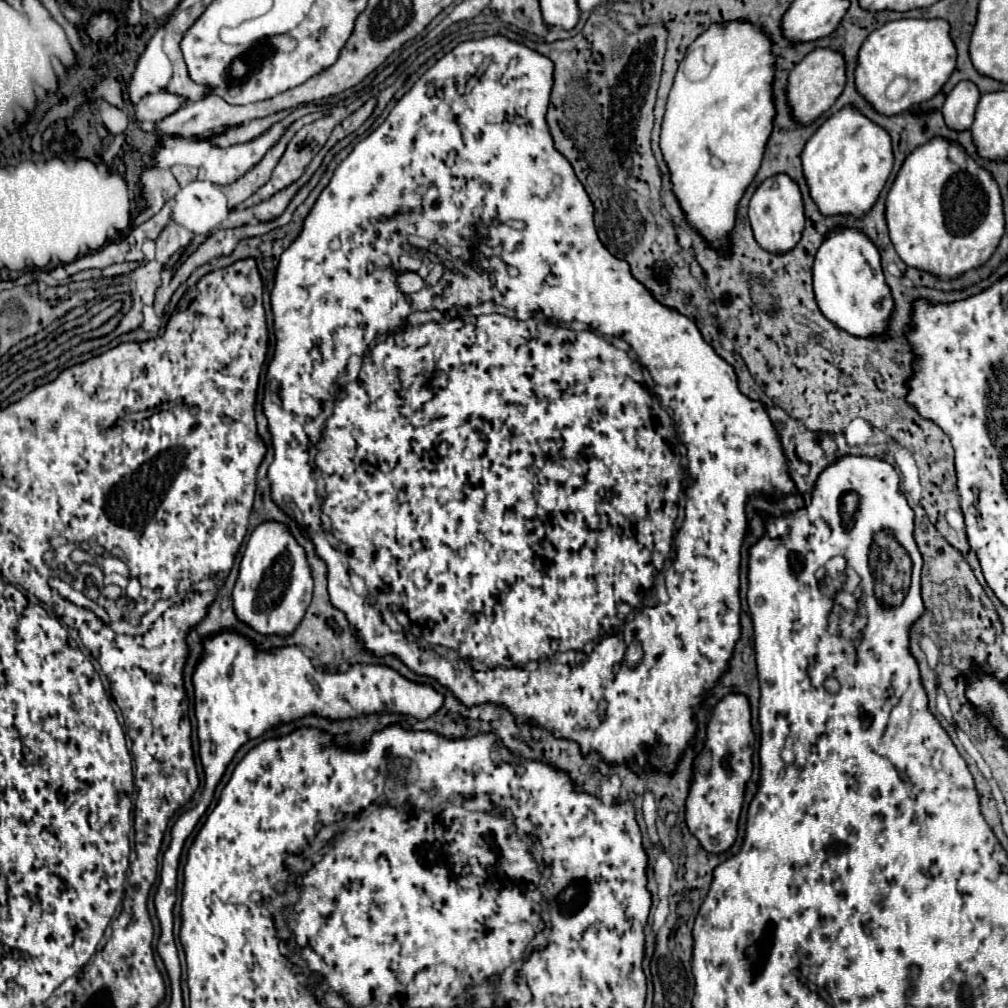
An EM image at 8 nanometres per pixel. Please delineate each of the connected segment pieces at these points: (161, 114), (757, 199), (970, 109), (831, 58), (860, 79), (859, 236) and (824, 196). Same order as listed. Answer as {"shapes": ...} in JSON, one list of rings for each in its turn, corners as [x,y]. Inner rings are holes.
{"shapes":[[[[157,92],[157,94],[147,94],[141,98],[137,104],[137,120],[139,122],[161,122],[167,118],[167,114],[173,114],[179,110],[179,106],[185,106],[183,98],[171,92]]],[[[777,174],[767,178],[753,194],[751,204],[749,204],[749,220],[753,226],[755,240],[759,242],[761,248],[773,254],[785,254],[793,250],[801,238],[803,226],[805,226],[805,216],[803,216],[803,200],[799,186],[787,176],[787,174]]],[[[959,82],[947,96],[941,114],[947,122],[947,126],[951,126],[951,130],[969,130],[975,118],[975,110],[977,110],[977,102],[979,102],[981,94],[977,90],[977,86],[973,82]]],[[[815,48],[807,54],[789,74],[787,84],[787,100],[791,106],[791,114],[795,114],[795,122],[807,126],[807,122],[815,122],[823,112],[827,112],[845,86],[845,60],[839,52]]],[[[895,20],[873,30],[857,54],[855,88],[871,106],[883,114],[901,114],[911,110],[915,104],[931,100],[941,86],[949,80],[955,68],[955,46],[949,36],[949,24],[945,20]],[[897,77],[908,80],[909,88],[900,99],[887,97],[888,86]]],[[[833,230],[821,244],[813,264],[813,288],[817,304],[827,320],[857,338],[881,336],[889,328],[895,300],[885,282],[875,244],[859,230]]],[[[847,106],[835,112],[805,144],[803,174],[813,202],[823,216],[861,218],[875,206],[889,174],[893,170],[893,150],[889,134]]]]}

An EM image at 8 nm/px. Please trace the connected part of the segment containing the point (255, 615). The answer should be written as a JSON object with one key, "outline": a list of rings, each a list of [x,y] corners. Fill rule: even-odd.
{"outline":[[[263,522],[251,534],[233,590],[235,616],[263,636],[291,636],[311,602],[313,578],[303,548],[279,522]]]}

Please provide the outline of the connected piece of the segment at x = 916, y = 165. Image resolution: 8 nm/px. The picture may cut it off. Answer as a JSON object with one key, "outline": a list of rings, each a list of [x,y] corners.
{"outline":[[[933,138],[905,158],[885,206],[891,242],[899,258],[939,280],[955,280],[967,270],[983,266],[1003,236],[1005,220],[997,182],[959,146],[943,138]]]}

